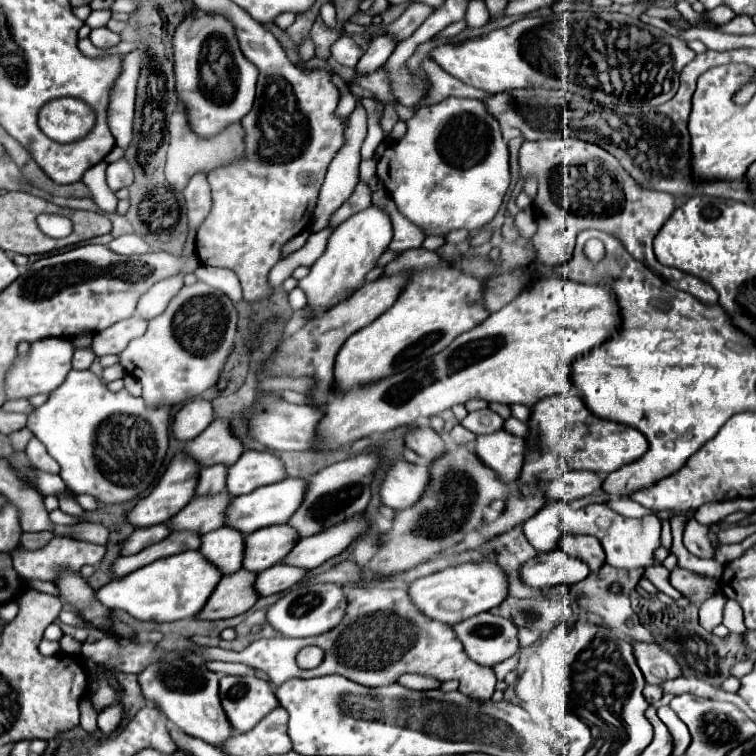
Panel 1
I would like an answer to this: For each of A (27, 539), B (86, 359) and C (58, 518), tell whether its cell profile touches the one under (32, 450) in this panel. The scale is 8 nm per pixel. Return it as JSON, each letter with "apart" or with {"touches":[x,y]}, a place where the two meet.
{"A":"apart","B":"apart","C":"apart"}

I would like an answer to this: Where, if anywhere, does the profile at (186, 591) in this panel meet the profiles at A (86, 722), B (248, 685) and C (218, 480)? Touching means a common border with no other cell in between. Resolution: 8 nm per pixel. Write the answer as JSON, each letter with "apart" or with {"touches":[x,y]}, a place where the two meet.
{"A":"apart","B":"apart","C":"apart"}

